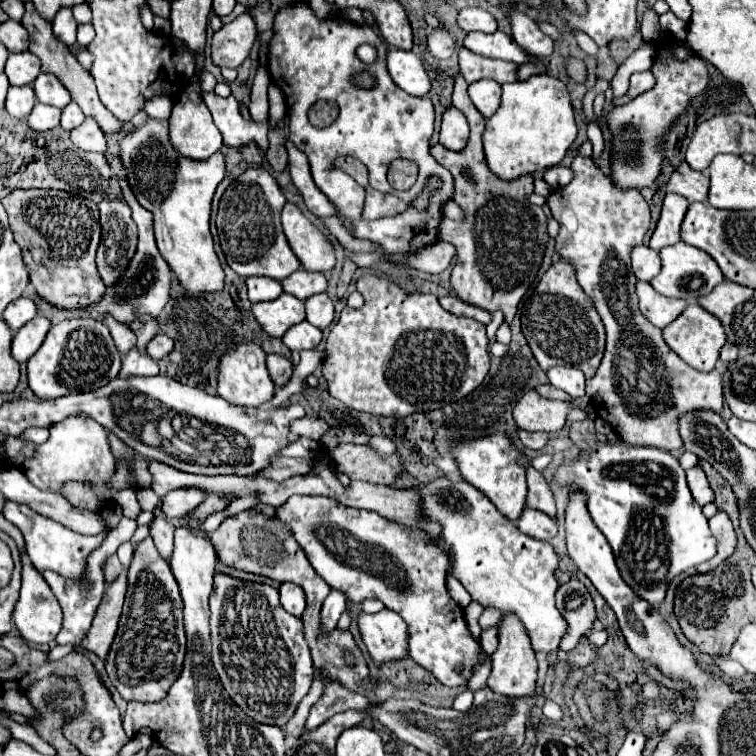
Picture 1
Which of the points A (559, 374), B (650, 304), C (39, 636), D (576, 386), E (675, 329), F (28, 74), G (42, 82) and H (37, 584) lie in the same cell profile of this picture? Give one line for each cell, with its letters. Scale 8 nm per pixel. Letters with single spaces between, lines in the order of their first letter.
A D
B
C H
E
F
G

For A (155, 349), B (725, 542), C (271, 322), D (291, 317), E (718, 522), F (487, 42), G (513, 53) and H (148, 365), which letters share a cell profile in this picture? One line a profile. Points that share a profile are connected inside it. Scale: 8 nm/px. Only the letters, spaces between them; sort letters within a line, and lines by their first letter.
A
B E
C D
F G
H

